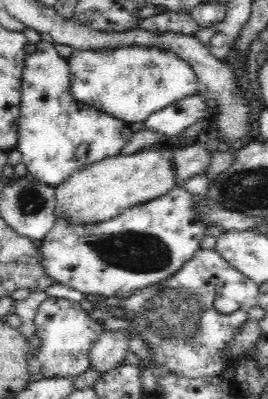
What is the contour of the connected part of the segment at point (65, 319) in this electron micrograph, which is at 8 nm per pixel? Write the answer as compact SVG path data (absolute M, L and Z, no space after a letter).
M48 297L39 303L35 315L33 315L35 334L41 344L32 353L39 355L40 373L39 378L71 378L81 375L90 367L90 349L99 336L104 332L102 324L92 320L87 310L79 306L79 302L64 298Z

